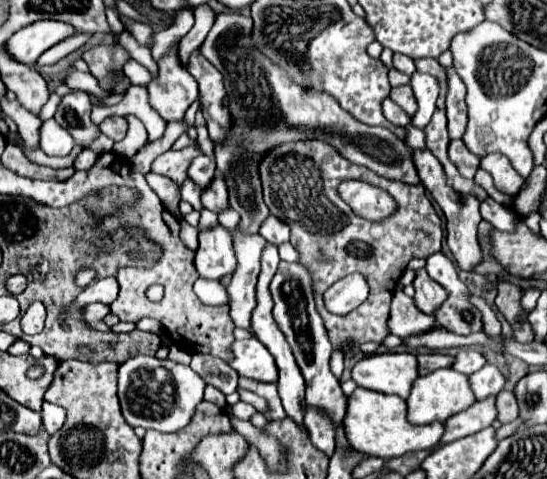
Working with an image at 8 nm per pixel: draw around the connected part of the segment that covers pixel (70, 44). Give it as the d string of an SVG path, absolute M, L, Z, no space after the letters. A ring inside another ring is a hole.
M77 34L77 36L71 36L71 38L67 38L67 40L63 40L63 42L59 42L57 46L53 46L53 48L49 48L39 60L37 60L37 64L55 64L55 62L59 62L61 58L65 58L67 54L71 54L73 50L77 50L81 44L85 44L89 40L89 34Z

